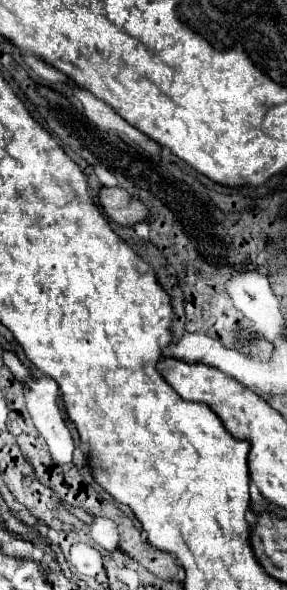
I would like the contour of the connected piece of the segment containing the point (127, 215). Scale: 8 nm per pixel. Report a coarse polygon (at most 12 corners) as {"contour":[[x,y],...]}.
{"contour":[[100,187],[104,213],[120,225],[148,219],[120,187]]}

